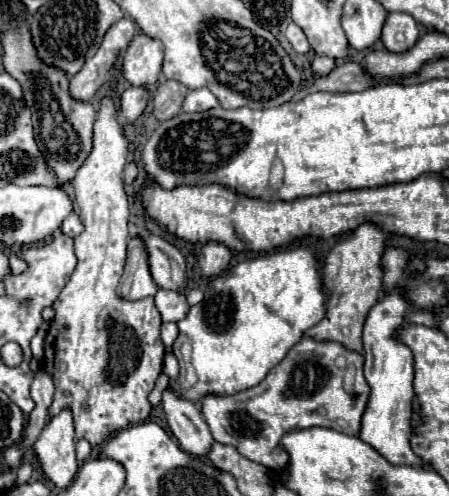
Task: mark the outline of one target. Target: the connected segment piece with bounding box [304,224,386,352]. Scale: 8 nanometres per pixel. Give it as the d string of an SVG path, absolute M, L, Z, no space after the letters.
M362 224L330 250L322 270L326 316L316 326L306 330L304 336L312 336L316 342L340 342L348 350L362 352L360 334L364 328L364 318L368 316L372 302L376 302L376 298L382 294L380 256L386 246L384 238L386 234L374 224Z

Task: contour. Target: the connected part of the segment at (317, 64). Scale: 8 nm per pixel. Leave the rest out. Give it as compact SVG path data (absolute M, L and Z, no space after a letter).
M326 56L314 58L314 62L312 62L312 70L314 70L316 76L328 74L328 70L332 70L334 66L336 66L336 60L334 60L334 58L326 58Z

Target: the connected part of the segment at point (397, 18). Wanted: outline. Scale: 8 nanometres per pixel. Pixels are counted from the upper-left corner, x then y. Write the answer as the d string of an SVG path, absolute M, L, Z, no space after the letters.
M390 12L382 30L382 44L392 54L400 54L400 50L410 50L420 36L418 24L410 14Z

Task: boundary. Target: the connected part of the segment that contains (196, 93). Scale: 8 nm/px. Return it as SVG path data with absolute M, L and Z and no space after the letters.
M198 88L190 90L186 100L184 100L184 112L204 112L218 106L216 96L208 88Z

